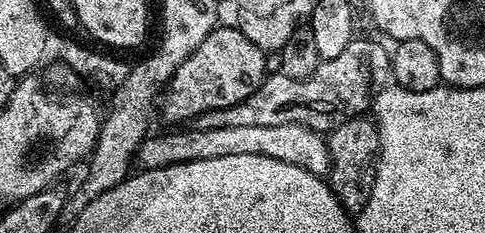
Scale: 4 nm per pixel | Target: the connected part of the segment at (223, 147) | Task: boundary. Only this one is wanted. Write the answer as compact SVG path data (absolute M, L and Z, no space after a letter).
M303 123L225 125L221 129L209 129L198 125L192 127L192 131L171 129L168 135L148 134L137 152L138 166L152 171L189 161L209 161L213 157L237 157L241 153L253 153L261 157L273 157L289 165L297 165L320 177L326 176L331 169L331 153L327 148L326 138Z

